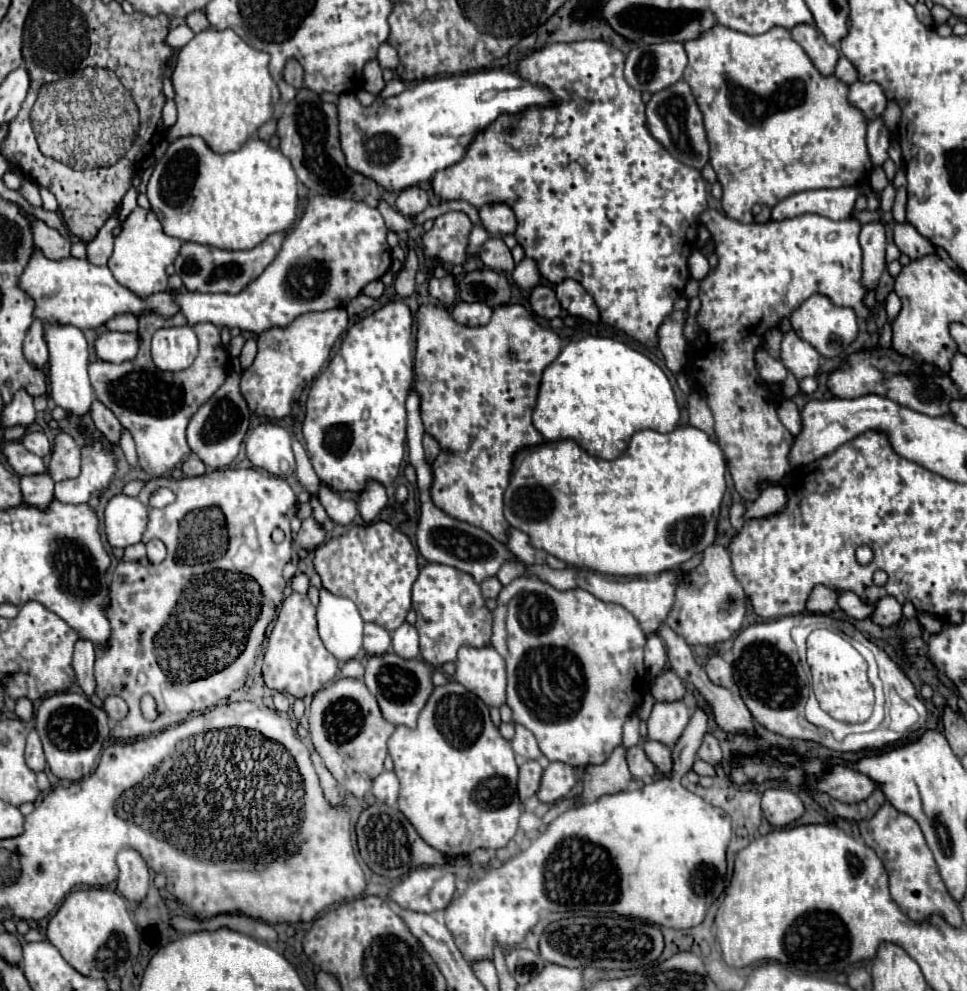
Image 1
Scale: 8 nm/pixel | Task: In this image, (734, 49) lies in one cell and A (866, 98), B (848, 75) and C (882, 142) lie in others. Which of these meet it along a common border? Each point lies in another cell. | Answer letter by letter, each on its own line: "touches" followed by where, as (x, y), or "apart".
A: touches (855, 107)
B: touches (840, 81)
C: touches (866, 146)

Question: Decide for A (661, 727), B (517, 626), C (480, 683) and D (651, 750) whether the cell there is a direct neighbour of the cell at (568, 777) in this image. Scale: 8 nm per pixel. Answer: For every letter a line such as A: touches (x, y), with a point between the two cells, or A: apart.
A: apart
B: touches (564, 763)
C: apart
D: apart

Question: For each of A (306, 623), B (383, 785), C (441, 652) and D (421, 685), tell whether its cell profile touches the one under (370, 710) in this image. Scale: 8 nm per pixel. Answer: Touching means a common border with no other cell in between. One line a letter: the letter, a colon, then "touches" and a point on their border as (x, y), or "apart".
A: touches (318, 692)
B: touches (374, 780)
C: apart
D: touches (378, 706)

